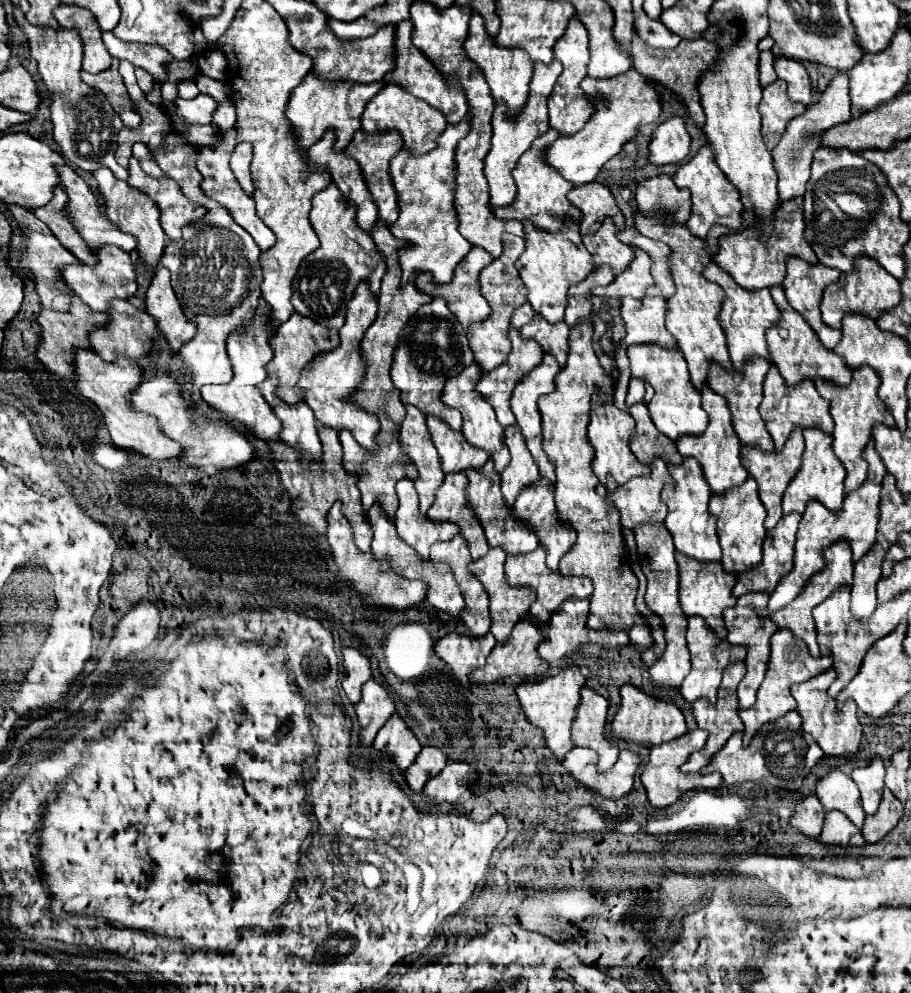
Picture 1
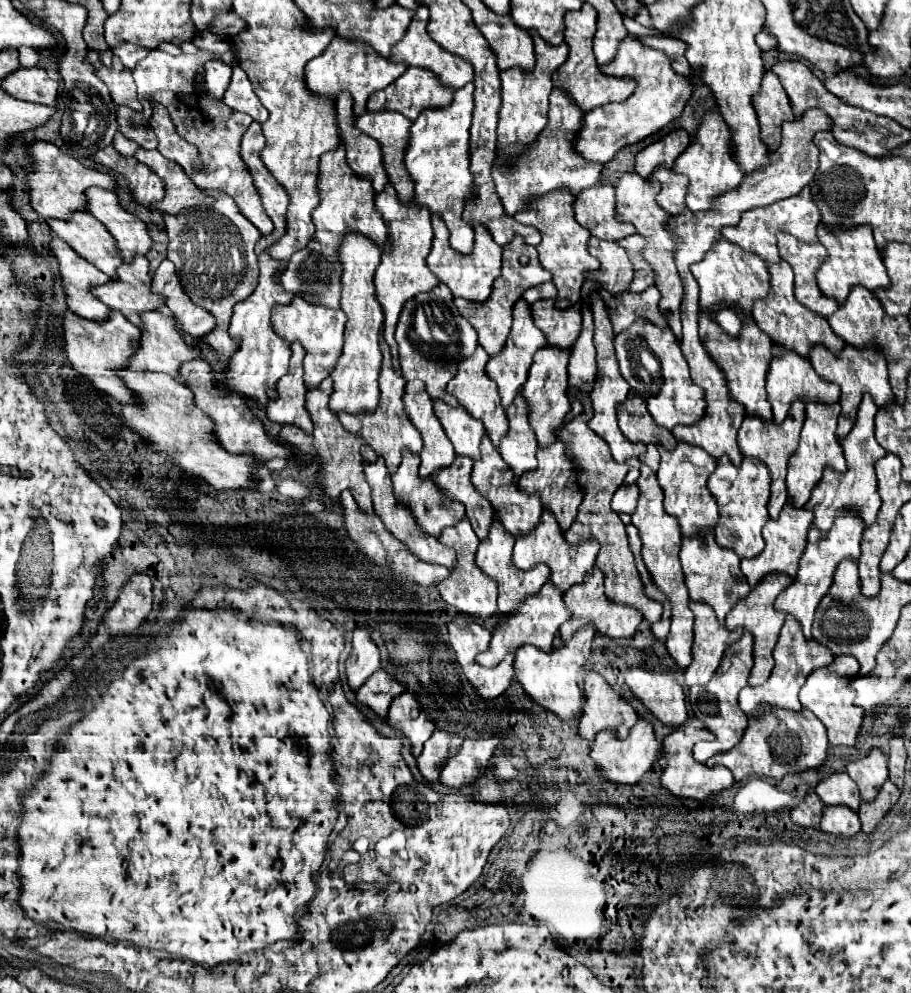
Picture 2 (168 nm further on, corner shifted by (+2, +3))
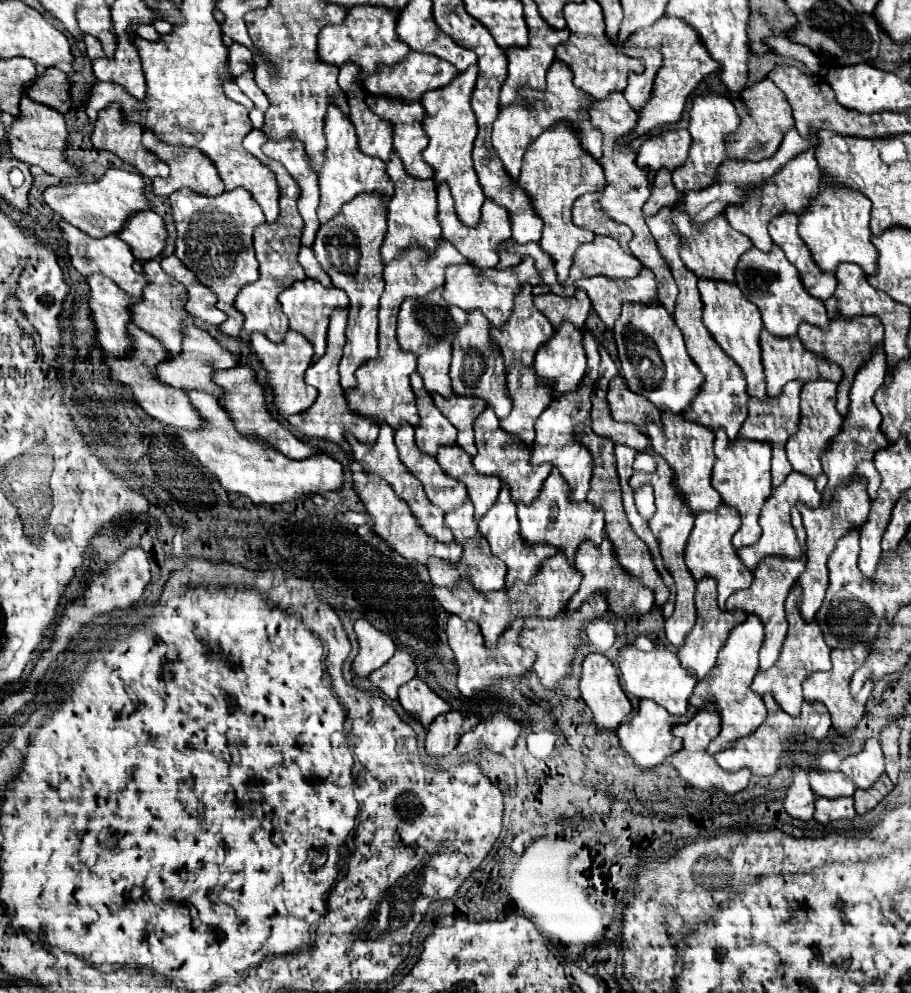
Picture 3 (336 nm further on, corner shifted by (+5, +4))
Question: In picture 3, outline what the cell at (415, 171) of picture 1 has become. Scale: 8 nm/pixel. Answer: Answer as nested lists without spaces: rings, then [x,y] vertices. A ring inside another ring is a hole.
[[[472,65],[466,71],[458,73],[458,77],[452,83],[448,83],[448,87],[428,91],[420,99],[422,105],[426,107],[424,131],[430,137],[430,143],[422,155],[426,163],[432,165],[434,169],[434,181],[436,183],[444,181],[450,185],[452,197],[456,201],[456,213],[464,225],[476,225],[480,221],[480,207],[486,199],[472,165],[472,147],[478,135],[478,123],[470,107],[470,99],[476,85],[476,77],[478,77],[478,65]]]

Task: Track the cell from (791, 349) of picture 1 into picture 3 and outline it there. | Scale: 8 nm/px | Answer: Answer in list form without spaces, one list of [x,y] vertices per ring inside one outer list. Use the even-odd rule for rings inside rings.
[[[772,245],[772,251],[764,253],[756,247],[752,247],[748,253],[740,257],[740,263],[736,265],[736,285],[744,293],[748,301],[758,305],[764,327],[776,335],[776,337],[790,337],[796,335],[798,325],[802,321],[816,325],[820,329],[828,327],[826,307],[820,299],[808,295],[804,291],[804,283],[798,275],[798,269],[786,259],[784,251],[778,245]]]

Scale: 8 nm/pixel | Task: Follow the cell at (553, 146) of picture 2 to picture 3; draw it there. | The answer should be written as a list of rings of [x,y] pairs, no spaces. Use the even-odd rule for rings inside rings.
[[[554,59],[552,67],[546,73],[546,91],[524,91],[524,99],[520,99],[520,103],[512,103],[508,107],[502,107],[500,115],[494,123],[492,145],[494,145],[494,151],[498,153],[498,157],[502,159],[504,169],[510,173],[510,177],[518,179],[520,167],[522,167],[522,155],[526,153],[528,145],[542,131],[546,131],[550,125],[554,125],[558,121],[574,123],[580,131],[582,145],[588,149],[588,153],[594,159],[600,159],[600,155],[602,155],[602,135],[600,135],[600,131],[596,131],[590,125],[590,119],[588,119],[590,103],[592,103],[592,99],[584,91],[574,87],[572,71],[568,71],[568,67],[564,67],[564,63],[560,63],[560,59]]]

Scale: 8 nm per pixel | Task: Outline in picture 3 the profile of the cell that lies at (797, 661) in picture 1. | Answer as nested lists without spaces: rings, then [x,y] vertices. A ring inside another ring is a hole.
[[[792,591],[786,599],[786,619],[790,623],[790,629],[788,629],[788,637],[784,641],[780,659],[768,671],[762,671],[762,673],[758,671],[754,677],[754,683],[752,683],[752,691],[760,693],[760,695],[772,693],[774,699],[778,701],[778,705],[792,717],[800,715],[800,707],[804,703],[802,681],[808,675],[812,675],[814,671],[828,671],[832,667],[832,663],[830,663],[832,649],[826,645],[820,625],[816,621],[804,623],[804,619],[800,619],[800,611],[796,611],[796,603],[800,603],[800,597]]]

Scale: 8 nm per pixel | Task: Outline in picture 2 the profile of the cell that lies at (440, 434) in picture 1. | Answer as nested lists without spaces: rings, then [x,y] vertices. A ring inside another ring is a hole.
[[[441,400],[433,402],[435,416],[439,418],[447,438],[451,440],[457,456],[479,460],[479,444],[485,436],[485,428],[479,420],[471,418],[463,406],[451,408]]]

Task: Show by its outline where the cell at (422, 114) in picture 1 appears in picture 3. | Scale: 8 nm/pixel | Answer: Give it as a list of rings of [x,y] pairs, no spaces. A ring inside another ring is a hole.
[[[410,51],[408,59],[404,59],[400,67],[384,67],[380,75],[368,75],[368,79],[364,79],[364,89],[374,95],[390,95],[390,97],[400,97],[404,101],[418,101],[420,95],[424,95],[426,91],[448,85],[456,77],[456,73],[458,73],[456,67],[452,67],[452,63],[444,59],[434,59],[434,55]]]

